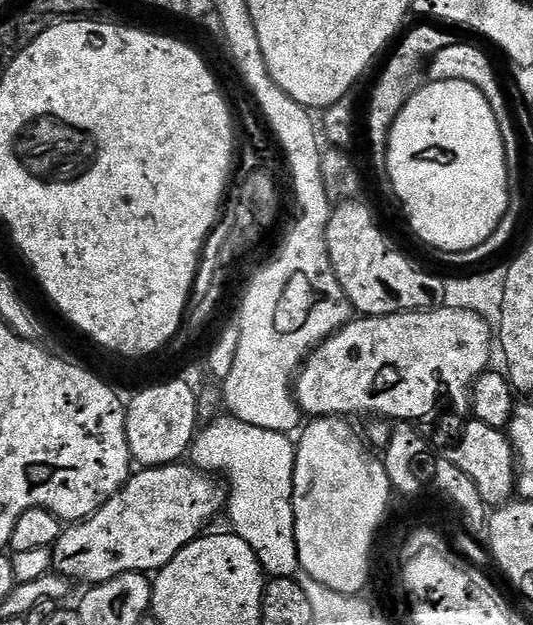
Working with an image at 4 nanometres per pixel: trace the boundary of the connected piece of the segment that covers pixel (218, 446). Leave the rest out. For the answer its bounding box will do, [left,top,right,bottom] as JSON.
[189,415,301,578]

